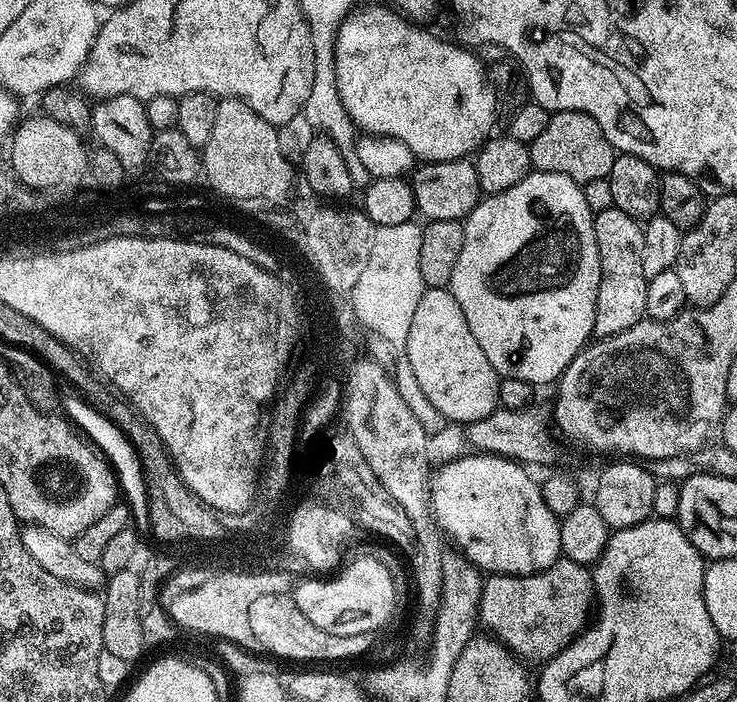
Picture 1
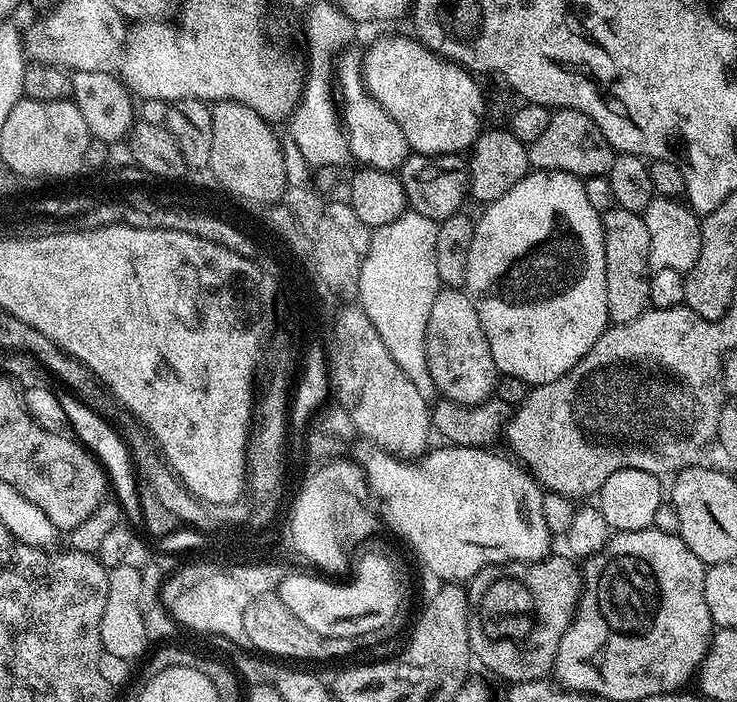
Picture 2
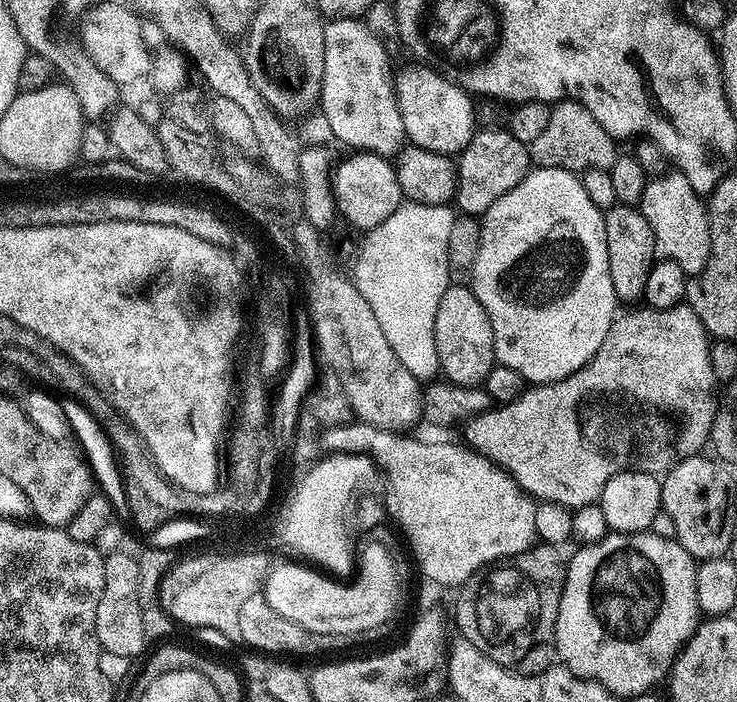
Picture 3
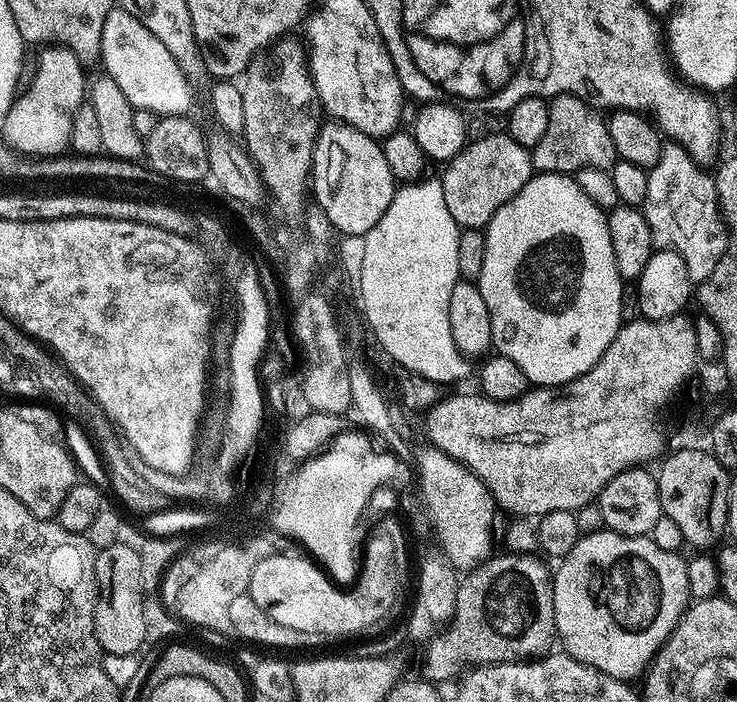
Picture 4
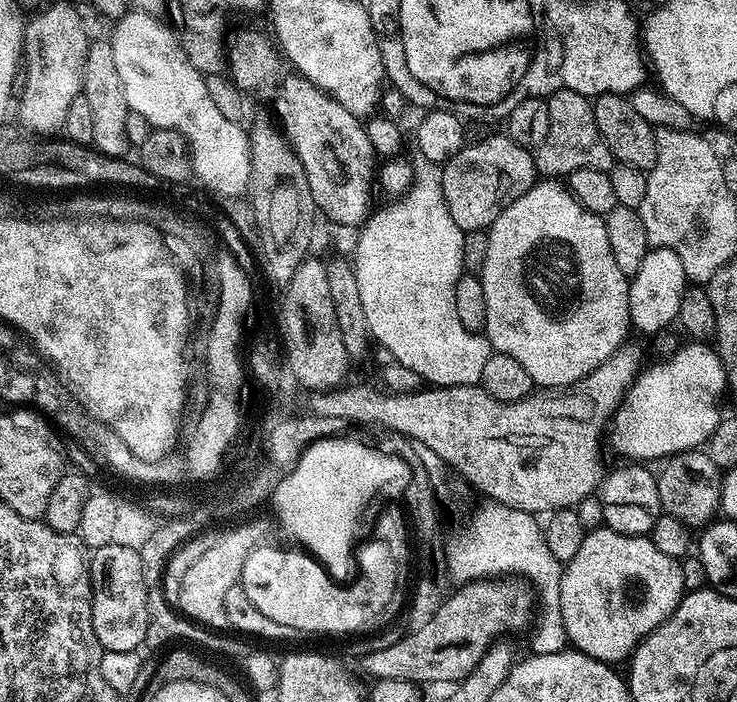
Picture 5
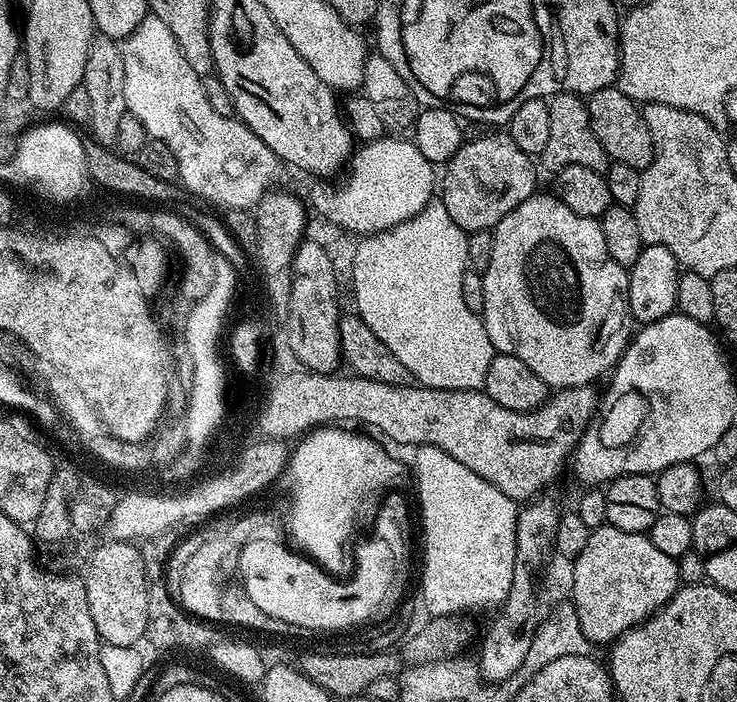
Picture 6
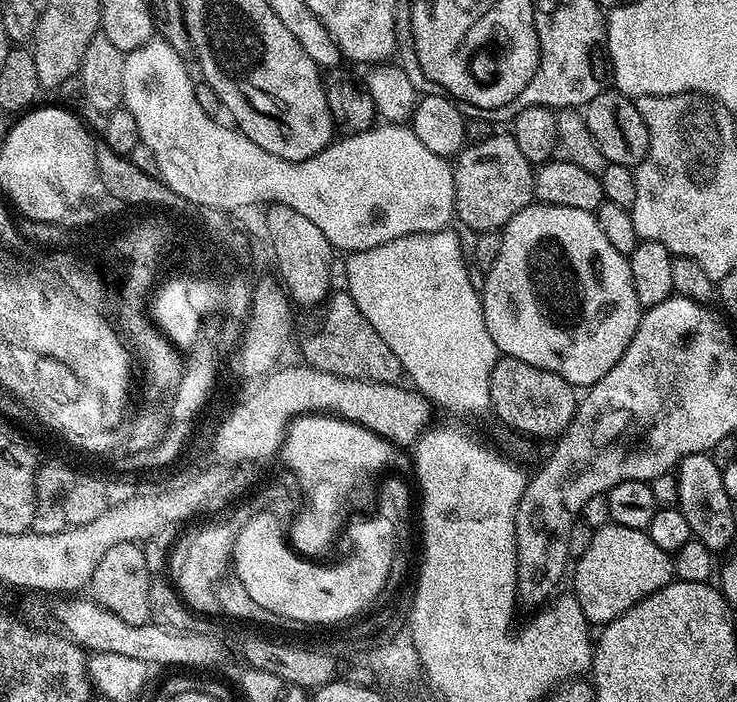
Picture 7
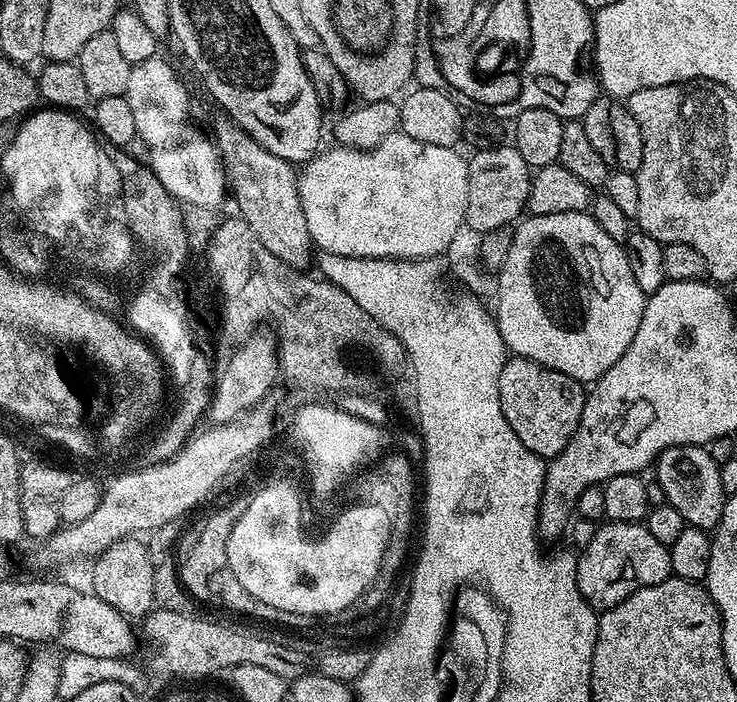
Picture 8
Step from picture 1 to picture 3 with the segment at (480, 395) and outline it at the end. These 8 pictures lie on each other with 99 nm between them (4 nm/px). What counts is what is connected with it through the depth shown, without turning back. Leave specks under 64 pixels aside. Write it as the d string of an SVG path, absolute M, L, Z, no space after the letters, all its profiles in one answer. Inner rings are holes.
M449 283L442 302L438 302L438 314L434 318L434 342L438 346L440 371L451 383L483 385L490 370L496 367L494 330L490 318L472 293L471 287Z

